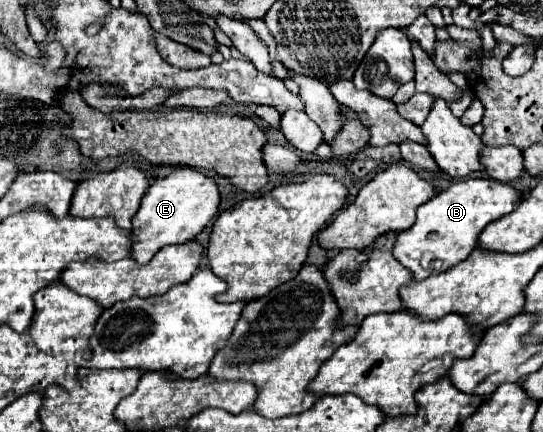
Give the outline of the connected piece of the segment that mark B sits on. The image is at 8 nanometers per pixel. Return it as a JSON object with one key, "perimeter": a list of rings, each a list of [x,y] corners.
{"perimeter":[[[482,177],[458,181],[418,207],[416,223],[398,235],[394,257],[412,271],[416,281],[422,281],[434,273],[442,273],[466,259],[476,247],[480,231],[486,229],[488,223],[514,211],[518,201],[520,191],[508,183]]]}

